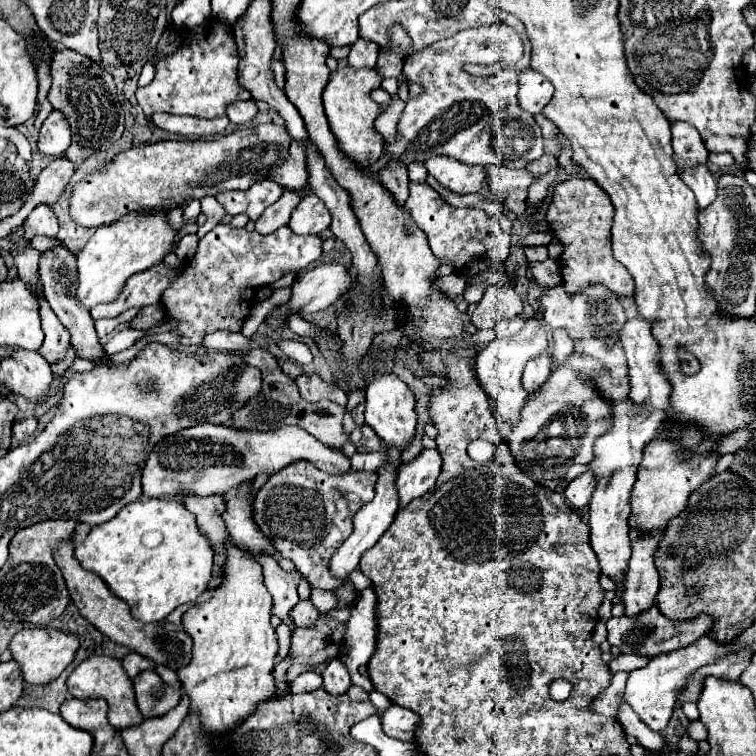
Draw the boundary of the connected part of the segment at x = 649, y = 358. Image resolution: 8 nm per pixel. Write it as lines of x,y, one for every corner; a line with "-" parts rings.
638,317
626,321
620,331
620,343
624,347
624,353
628,359
628,371
630,371
628,401
634,407
668,409
670,383
666,383
666,377
662,375
662,371
658,367
658,341
650,335
650,323
646,323
644,319
638,319

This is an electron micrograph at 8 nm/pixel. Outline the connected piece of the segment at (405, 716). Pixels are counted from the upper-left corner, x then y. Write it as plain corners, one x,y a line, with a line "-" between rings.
390,705
382,713
382,729
392,739
410,741
414,737
416,725
418,725
418,715
412,713
410,709
404,709
404,707
398,707
398,705

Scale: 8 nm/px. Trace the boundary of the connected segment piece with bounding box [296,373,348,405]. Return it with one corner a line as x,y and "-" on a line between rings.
304,373
302,377
296,379
298,387
300,387
300,395
310,401
310,403
316,403
316,401
322,401
322,399
330,399
330,401
336,401
340,405
346,405
348,403
348,397
342,389
338,389
336,385
328,385
324,383
318,375
308,375

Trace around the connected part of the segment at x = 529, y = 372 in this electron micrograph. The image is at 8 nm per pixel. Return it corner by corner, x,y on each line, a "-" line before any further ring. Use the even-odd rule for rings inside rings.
544,351
542,355
538,355
538,359
530,361
524,369
524,375
522,375
522,387
524,391
530,395
530,393
536,393
542,389
542,385
548,381
550,377
550,361
548,361
548,351

